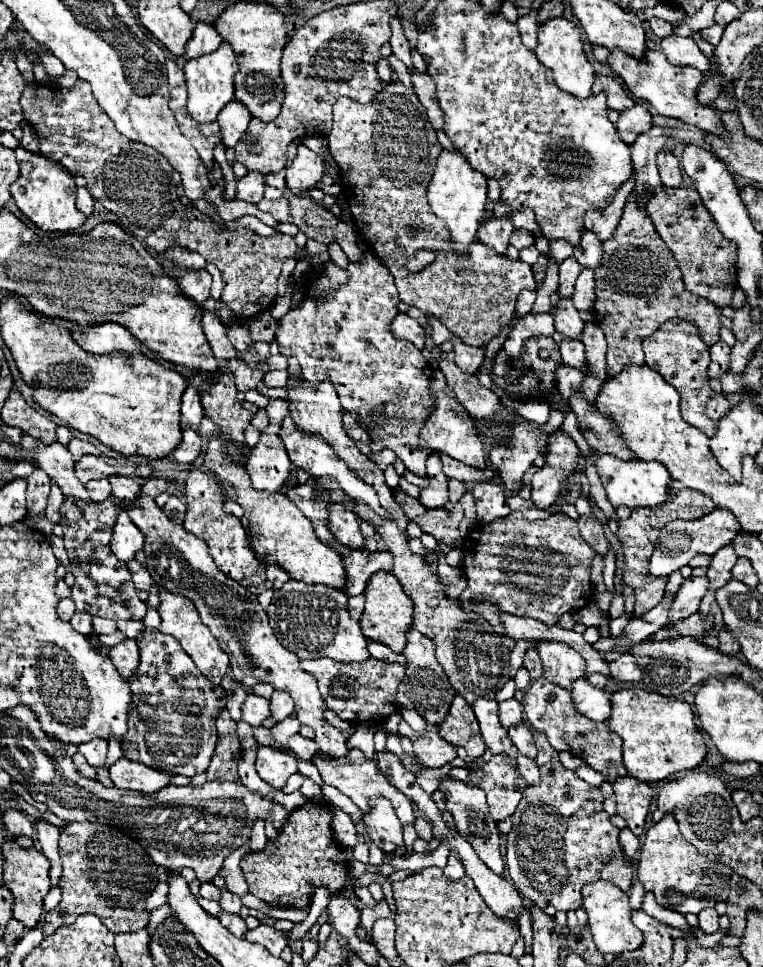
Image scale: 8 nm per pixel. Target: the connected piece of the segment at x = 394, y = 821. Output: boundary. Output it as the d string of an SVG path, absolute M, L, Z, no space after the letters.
M374 798L370 806L370 814L364 814L368 836L378 844L382 852L396 852L398 848L404 848L402 824L398 822L398 816L390 802L386 802L384 798Z

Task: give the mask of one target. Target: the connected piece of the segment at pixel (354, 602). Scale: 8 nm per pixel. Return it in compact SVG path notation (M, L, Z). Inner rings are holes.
M350 596L348 598L348 612L354 620L360 620L362 616L362 610L364 610L364 596Z

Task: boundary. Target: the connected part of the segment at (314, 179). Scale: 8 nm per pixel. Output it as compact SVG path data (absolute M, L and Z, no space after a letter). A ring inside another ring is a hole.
M304 144L298 146L298 154L286 168L286 188L292 194L304 194L314 188L324 176L324 162L318 154L308 150Z

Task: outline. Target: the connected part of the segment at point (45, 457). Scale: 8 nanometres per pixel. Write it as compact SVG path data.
M22 434L22 450L28 458L34 458L36 464L46 470L46 474L50 478L54 478L54 482L62 488L64 496L74 496L74 498L82 498L86 502L90 502L88 494L84 492L84 484L78 482L78 478L74 476L74 458L70 456L70 452L54 442L54 444L42 444L38 438L32 438L30 434Z

